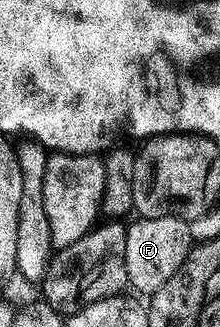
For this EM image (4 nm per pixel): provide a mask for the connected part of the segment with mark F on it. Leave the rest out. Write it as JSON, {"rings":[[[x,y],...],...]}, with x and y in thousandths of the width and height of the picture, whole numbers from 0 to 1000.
{"rings":[[[636,664],[618,679],[582,688],[573,719],[573,841],[582,869],[623,899],[659,896],[686,902],[718,890],[827,817],[827,804],[850,792],[855,771],[873,765],[877,734],[868,725],[868,694],[859,679],[827,664]]]}

